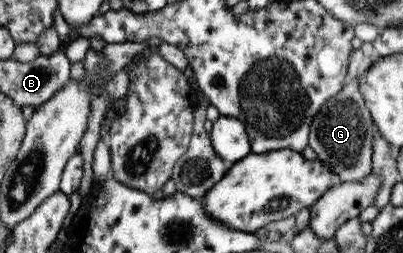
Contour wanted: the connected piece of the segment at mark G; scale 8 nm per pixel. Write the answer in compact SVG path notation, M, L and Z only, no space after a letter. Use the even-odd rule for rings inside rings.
M357 78L346 80L336 95L329 97L313 118L307 136L307 145L341 182L361 180L371 171L372 132L375 126L359 92Z

